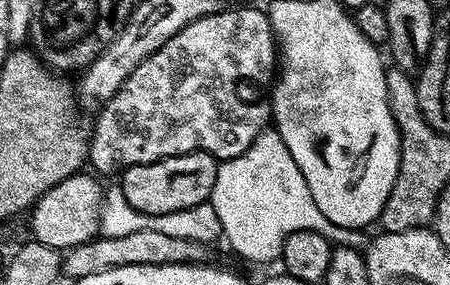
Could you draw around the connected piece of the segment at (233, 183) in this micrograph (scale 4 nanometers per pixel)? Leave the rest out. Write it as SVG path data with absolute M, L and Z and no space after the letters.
M276 129L260 132L244 153L219 162L216 185L208 202L220 217L221 238L230 242L231 249L250 263L270 263L273 259L275 262L281 256L284 241L297 231L319 231L334 245L357 249L363 246L361 230L335 227L316 209L304 177Z

